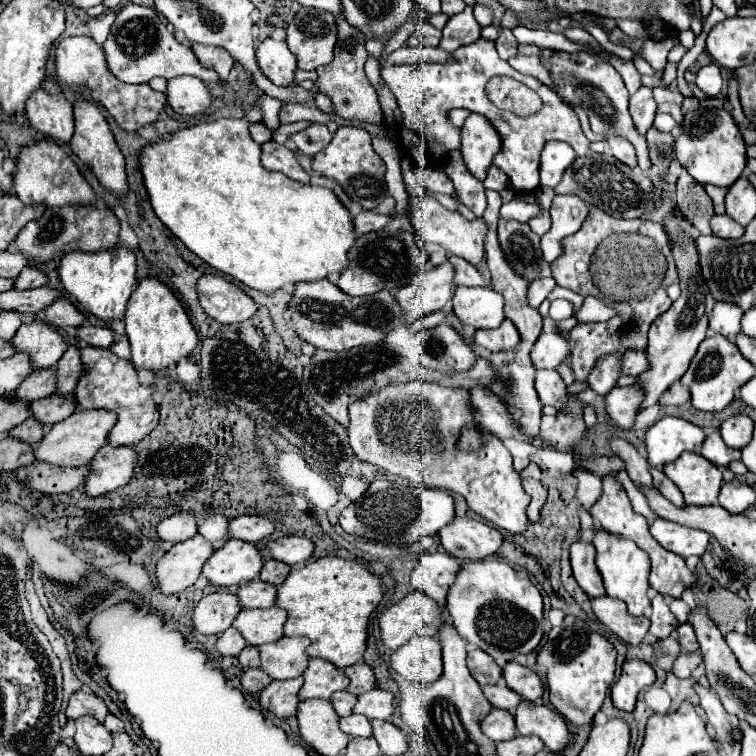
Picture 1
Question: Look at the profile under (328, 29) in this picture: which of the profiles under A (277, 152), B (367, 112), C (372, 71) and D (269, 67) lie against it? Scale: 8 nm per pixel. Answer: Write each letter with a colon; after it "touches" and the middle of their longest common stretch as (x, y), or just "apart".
A: apart
B: touches (333, 46)
C: apart
D: touches (292, 53)

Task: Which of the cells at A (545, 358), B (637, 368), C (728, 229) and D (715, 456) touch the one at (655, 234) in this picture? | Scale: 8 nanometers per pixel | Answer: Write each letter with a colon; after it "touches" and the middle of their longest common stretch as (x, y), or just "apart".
A: touches (569, 345)
B: touches (636, 347)
C: apart
D: apart

